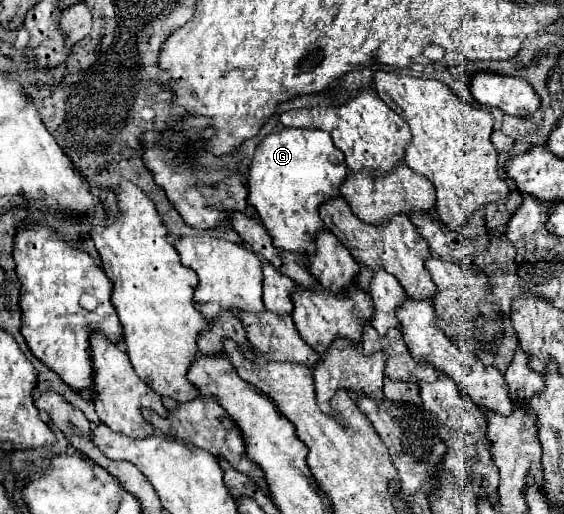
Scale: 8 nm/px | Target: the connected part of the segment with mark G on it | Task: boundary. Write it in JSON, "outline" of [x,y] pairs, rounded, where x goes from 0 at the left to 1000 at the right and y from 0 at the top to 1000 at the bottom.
{"outline":[[[500,249],[475,261],[450,296],[443,339],[440,339],[440,397],[454,405],[468,444],[486,467],[489,482],[546,494],[557,486],[557,463],[574,444],[574,432],[564,420],[564,401],[582,385],[603,381],[603,354],[617,342],[610,300],[592,284],[585,261],[567,249]]]}

